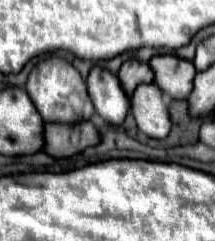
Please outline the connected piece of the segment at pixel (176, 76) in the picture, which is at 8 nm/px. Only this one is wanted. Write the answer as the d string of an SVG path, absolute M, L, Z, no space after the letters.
M156 55L150 59L150 67L154 69L154 83L172 99L186 99L190 95L196 75L192 61L176 55Z

